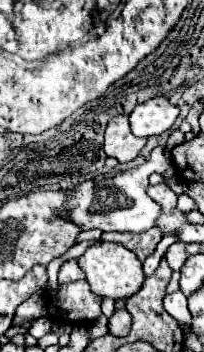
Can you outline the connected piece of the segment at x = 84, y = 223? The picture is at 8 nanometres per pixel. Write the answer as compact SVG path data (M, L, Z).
M157 146L157 148L153 148L149 160L139 168L121 172L113 178L81 182L75 188L75 196L63 208L59 208L59 212L67 216L67 210L69 210L69 218L75 224L79 224L83 230L101 228L103 232L141 234L141 232L153 228L161 214L161 206L147 196L147 176L151 176L153 173L163 175L168 169L170 161L165 158L163 152L165 152L165 148Z

